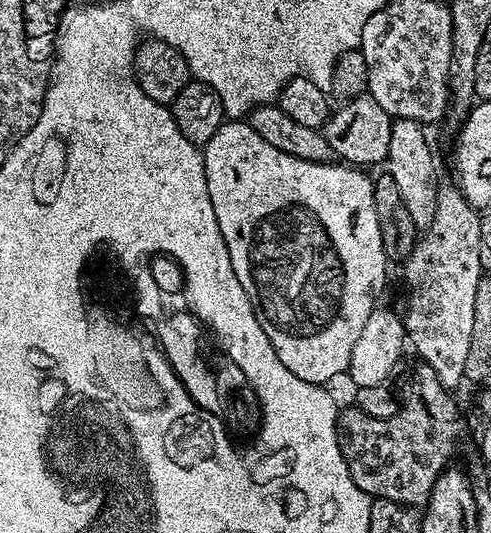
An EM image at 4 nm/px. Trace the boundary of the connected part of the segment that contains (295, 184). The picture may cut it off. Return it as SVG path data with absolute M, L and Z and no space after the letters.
M228 119L209 138L207 144L202 145L203 165L205 166L205 182L209 186L209 198L213 202L213 214L217 214L217 226L221 226L225 246L233 262L233 274L241 286L245 286L245 294L249 294L249 302L257 314L257 322L261 322L261 330L269 334L269 342L273 342L273 350L277 350L277 358L291 373L297 374L310 384L330 385L330 380L335 380L346 373L353 348L357 346L357 338L361 338L361 330L365 322L369 322L369 314L375 311L377 301L375 292L383 288L387 280L387 267L389 261L385 250L381 246L381 226L377 226L377 206L373 200L375 185L372 177L362 167L348 166L343 162L328 162L318 164L312 160L293 158L293 154L285 154L274 146L269 146L257 130L251 128L250 123Z

